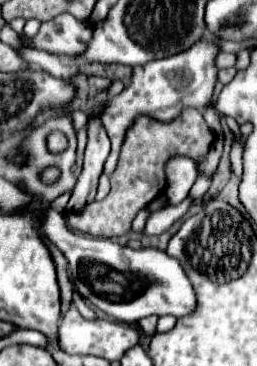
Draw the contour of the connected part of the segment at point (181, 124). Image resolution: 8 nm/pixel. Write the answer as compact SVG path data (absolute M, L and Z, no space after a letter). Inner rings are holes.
M186 107L178 117L174 117L168 123L148 115L138 115L132 127L126 131L118 165L110 177L110 193L102 201L92 201L82 211L66 215L68 225L80 229L82 233L92 233L98 237L114 237L128 233L136 213L150 205L156 199L156 195L164 191L164 163L174 155L188 155L192 159L198 159L202 157L202 153L206 153L210 141L214 141L214 133L208 129L198 109Z

